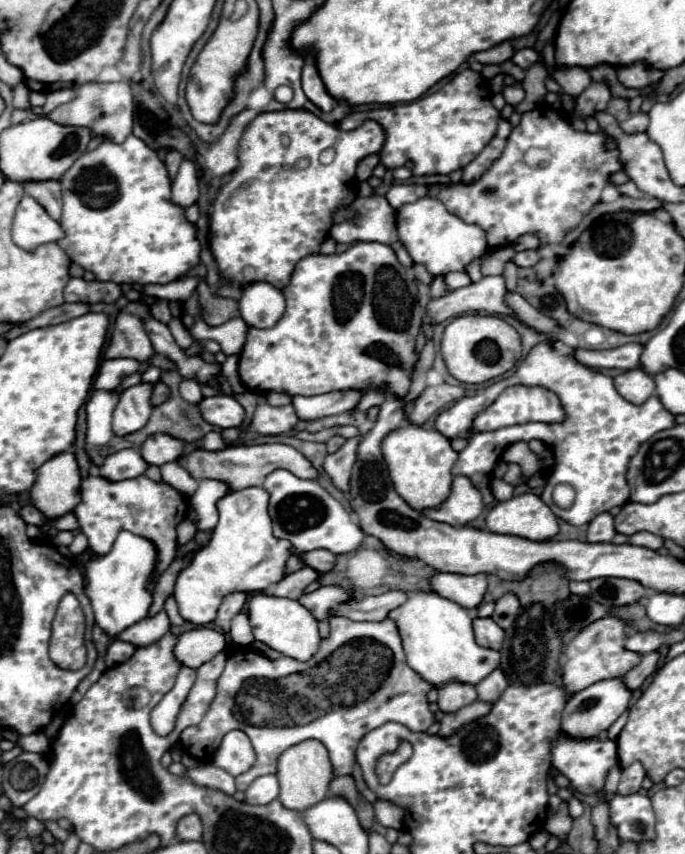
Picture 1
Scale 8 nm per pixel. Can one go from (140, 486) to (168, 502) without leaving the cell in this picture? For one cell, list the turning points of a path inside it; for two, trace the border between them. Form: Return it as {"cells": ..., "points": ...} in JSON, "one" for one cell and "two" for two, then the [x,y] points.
{"cells":"one","points":[[152,500]]}

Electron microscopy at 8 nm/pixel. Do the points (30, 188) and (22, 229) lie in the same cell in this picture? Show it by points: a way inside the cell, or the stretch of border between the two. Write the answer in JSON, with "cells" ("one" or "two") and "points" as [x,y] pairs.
{"cells":"two","points":[[24,196],[31,196],[39,205],[43,206],[43,209],[55,221],[60,222]]}

